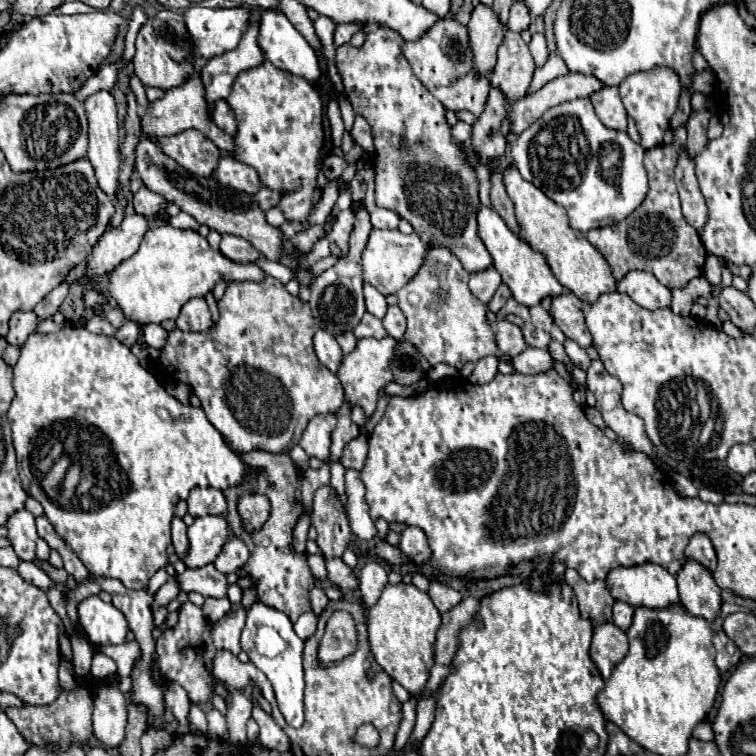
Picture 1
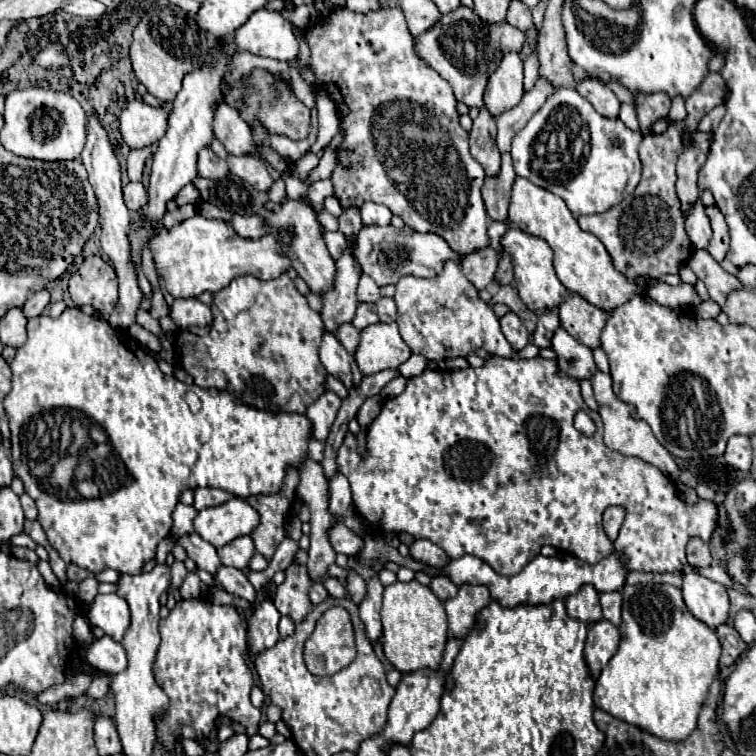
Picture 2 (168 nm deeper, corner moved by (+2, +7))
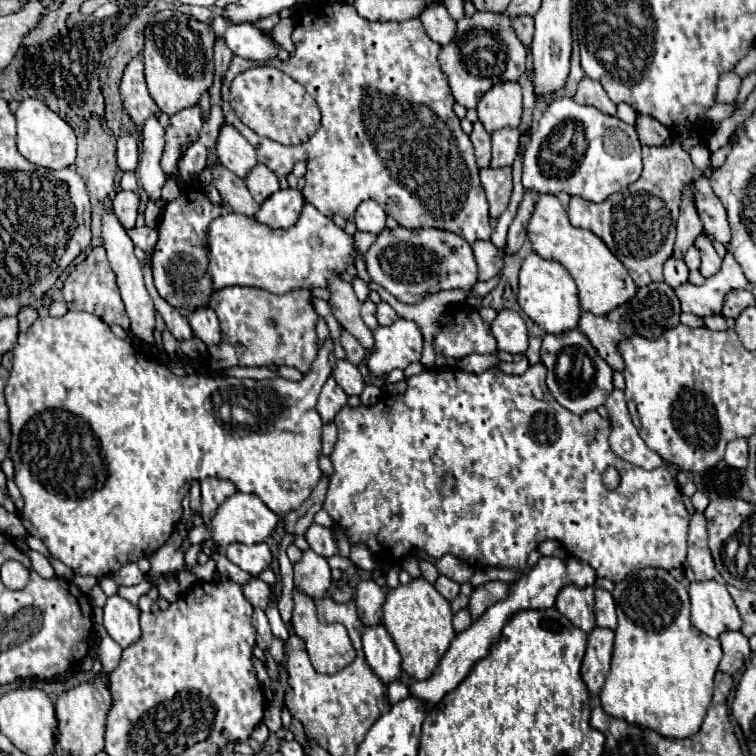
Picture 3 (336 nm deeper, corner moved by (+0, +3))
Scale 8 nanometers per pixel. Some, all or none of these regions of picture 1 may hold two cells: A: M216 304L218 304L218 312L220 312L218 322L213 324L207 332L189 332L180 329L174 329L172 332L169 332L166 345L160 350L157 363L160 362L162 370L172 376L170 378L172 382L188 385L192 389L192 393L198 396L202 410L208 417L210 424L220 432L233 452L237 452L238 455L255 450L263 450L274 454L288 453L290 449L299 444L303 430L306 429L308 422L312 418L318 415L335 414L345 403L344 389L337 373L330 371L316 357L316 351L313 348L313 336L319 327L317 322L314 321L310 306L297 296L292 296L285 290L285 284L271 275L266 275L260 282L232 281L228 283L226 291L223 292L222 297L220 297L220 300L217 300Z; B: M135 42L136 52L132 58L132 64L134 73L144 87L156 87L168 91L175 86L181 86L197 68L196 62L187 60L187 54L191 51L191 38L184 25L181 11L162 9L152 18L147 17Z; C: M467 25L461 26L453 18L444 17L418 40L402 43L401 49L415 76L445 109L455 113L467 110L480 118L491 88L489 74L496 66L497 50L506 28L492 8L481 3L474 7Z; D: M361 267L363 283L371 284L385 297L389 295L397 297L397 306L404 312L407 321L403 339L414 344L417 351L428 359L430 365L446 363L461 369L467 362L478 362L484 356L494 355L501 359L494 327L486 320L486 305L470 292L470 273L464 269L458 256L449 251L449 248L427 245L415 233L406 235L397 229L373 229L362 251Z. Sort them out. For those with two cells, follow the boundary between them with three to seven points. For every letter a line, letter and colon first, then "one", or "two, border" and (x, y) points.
A: one
B: one
C: two, border (467, 27), (468, 43), (472, 54), (472, 69), (477, 76), (486, 75), (488, 77)
D: two, border (428, 245), (418, 269), (395, 295)

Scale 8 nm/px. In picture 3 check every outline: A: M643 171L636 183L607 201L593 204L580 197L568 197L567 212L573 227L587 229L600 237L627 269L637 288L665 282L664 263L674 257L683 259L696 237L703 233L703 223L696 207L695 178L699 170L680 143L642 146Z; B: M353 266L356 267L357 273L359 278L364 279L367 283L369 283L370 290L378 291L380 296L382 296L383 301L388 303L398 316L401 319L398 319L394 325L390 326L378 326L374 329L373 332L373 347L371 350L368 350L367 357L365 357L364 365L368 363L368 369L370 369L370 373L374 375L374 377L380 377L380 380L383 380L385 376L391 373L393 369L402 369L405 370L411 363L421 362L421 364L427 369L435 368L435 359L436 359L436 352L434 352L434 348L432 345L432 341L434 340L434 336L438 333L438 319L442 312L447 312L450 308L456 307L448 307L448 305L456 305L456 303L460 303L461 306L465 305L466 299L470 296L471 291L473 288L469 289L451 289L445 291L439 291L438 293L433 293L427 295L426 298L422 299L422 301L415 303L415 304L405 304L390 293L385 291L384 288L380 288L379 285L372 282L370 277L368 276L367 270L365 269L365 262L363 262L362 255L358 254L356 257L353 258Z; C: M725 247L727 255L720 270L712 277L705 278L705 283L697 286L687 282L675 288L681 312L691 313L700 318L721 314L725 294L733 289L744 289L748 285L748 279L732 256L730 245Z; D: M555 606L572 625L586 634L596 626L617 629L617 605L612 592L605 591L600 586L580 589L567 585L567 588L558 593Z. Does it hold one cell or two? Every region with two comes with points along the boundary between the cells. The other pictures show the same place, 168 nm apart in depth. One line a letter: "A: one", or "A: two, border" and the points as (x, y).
A: two, border (694, 180), (687, 181), (680, 188), (673, 255)
B: two, border (401, 318), (411, 319), (420, 329), (422, 335), (420, 361)
C: one
D: two, border (595, 588), (593, 610), (597, 625)

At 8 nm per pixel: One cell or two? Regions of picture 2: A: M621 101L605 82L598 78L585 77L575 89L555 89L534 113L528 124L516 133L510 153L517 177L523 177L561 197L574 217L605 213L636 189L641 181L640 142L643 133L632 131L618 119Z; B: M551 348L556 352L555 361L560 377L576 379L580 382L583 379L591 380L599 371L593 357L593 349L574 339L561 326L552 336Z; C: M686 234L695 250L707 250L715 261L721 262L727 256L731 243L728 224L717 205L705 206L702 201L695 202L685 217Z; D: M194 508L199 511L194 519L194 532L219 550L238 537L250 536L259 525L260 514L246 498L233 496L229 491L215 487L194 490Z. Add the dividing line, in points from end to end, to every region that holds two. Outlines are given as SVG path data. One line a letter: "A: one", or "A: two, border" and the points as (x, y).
A: two, border (575, 90), (601, 114), (610, 118), (616, 118)
B: one
C: two, border (705, 206), (705, 215), (708, 218), (709, 227), (712, 232), (706, 245), (707, 249)
D: two, border (232, 495), (219, 504), (202, 508), (199, 511)

